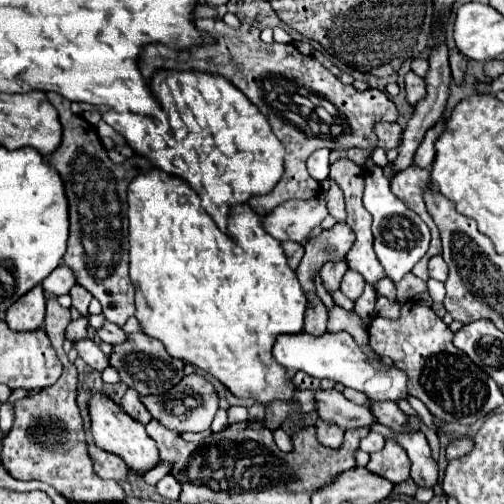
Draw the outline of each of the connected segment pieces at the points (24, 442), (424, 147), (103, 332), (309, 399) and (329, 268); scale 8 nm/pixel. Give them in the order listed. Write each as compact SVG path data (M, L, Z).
M47 299L47 313L43 329L51 339L51 345L63 363L63 373L51 387L37 391L31 397L15 401L15 423L3 439L1 461L11 477L29 481L37 479L55 487L67 501L75 503L119 503L125 499L125 491L117 481L101 479L91 459L87 457L87 441L83 433L83 419L79 415L77 397L77 369L63 351L65 327L71 321L69 309L63 309L57 299Z
M441 119L433 129L429 129L429 131L425 133L425 137L423 137L423 141L421 141L421 145L419 145L419 149L417 149L415 157L413 157L413 165L415 165L415 167L427 169L427 167L433 163L433 157L435 157L435 147L433 147L433 143L435 143L435 139L439 137L441 131L443 131L443 119Z
M107 321L107 323L103 325L103 329L99 329L97 333L99 333L101 341L105 341L105 343L111 343L111 345L125 343L125 339L127 339L127 333L125 333L121 327L117 327L117 325L109 323L109 321Z
M295 389L293 391L293 401L299 403L299 409L303 413L309 413L315 409L313 401L315 401L315 391L301 391L301 389Z
M345 259L329 261L327 265L323 265L323 269L321 269L319 275L321 275L321 279L323 279L323 287L327 289L327 293L333 293L333 291L339 289L345 271L347 271L347 263L345 263Z

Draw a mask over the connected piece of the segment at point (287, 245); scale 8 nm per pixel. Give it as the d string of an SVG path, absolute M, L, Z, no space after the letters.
M285 241L283 243L283 251L287 255L287 261L289 261L289 267L291 269L297 269L301 257L303 257L303 245L301 243L295 243L295 241Z

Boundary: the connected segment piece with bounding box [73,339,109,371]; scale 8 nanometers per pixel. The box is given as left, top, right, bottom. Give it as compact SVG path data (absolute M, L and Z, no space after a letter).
M79 339L73 343L73 347L77 349L79 357L89 365L93 367L95 371L103 371L105 367L109 367L109 359L103 355L103 351L99 349L99 345L91 339Z

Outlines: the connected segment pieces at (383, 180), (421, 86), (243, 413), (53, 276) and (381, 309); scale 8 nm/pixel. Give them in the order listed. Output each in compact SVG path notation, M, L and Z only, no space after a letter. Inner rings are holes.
M369 165L367 177L365 177L365 193L363 193L363 203L365 209L373 215L373 237L375 237L375 255L379 263L385 269L385 275L397 283L401 281L413 267L415 263L427 253L429 241L431 241L431 231L425 225L425 221L415 215L403 201L399 201L391 189L389 189L389 179L383 175L381 167Z
M409 71L403 81L405 81L405 91L407 91L407 101L411 105L415 105L425 93L425 81L423 81L423 77L419 77L413 71Z
M229 407L227 415L229 415L229 423L247 421L249 419L249 409L247 407Z
M59 265L47 275L47 279L43 279L41 285L45 293L59 297L63 293L69 293L69 289L75 285L75 275L71 273L71 269L67 269L67 265Z
M379 297L377 299L377 313L383 315L383 317L399 317L399 301L393 301L393 299L387 299L387 297Z

